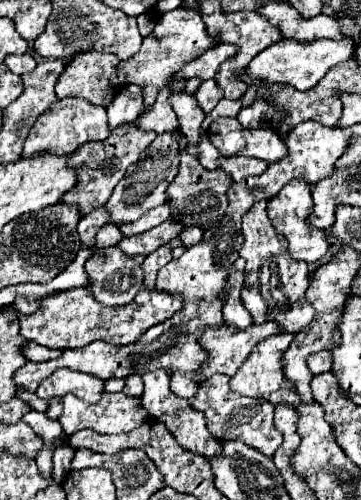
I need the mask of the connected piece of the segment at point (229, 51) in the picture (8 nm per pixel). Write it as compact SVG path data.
M222 43L220 47L214 47L210 51L206 51L202 57L194 59L190 65L182 67L182 71L178 71L178 75L174 75L176 79L212 79L218 73L218 65L222 65L226 59L234 57L238 53L238 49L234 45L226 45Z

